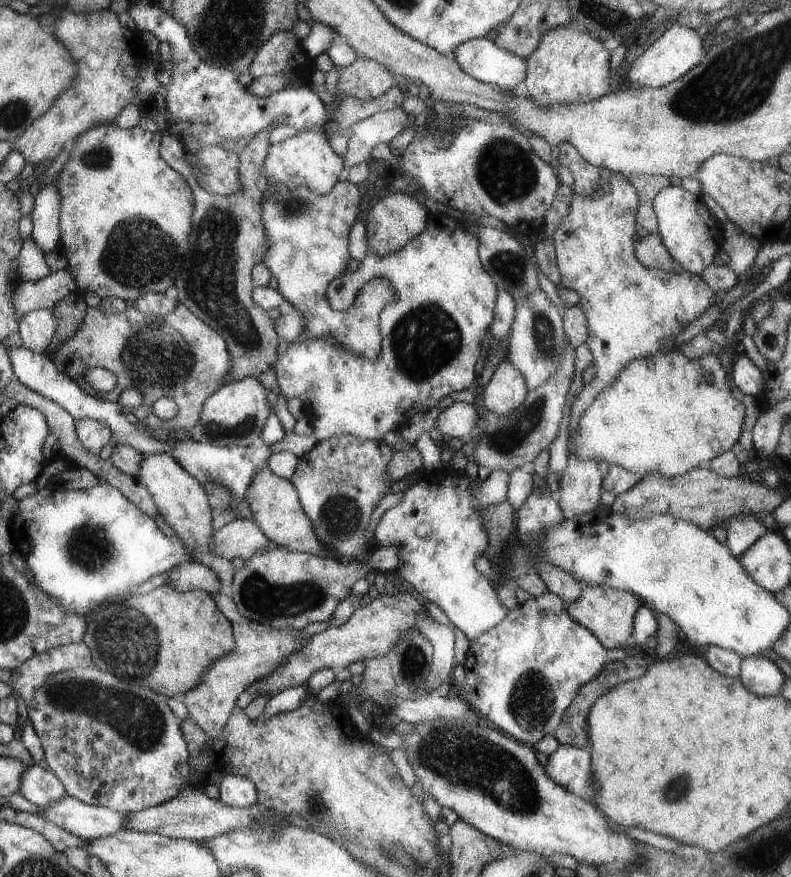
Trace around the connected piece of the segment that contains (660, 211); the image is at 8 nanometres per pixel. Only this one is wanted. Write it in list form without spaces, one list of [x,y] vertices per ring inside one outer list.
[[[666,185],[655,194],[652,207],[656,218],[655,232],[659,234],[663,248],[681,265],[682,270],[700,275],[703,269],[712,263],[722,242],[721,221],[707,209],[702,194],[692,194],[681,185]]]

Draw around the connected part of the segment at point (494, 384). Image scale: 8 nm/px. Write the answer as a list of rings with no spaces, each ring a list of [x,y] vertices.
[[[503,358],[485,384],[481,402],[491,414],[505,418],[523,402],[527,391],[523,376],[513,368],[509,360]]]

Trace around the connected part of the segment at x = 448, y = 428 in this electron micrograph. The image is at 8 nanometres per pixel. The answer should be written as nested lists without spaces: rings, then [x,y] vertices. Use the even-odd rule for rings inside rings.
[[[463,401],[453,402],[437,415],[434,427],[445,440],[448,438],[466,439],[473,430],[478,416],[473,404],[466,404]]]

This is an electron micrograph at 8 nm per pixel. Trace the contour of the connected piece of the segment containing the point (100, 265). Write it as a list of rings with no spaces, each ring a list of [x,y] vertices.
[[[139,125],[130,129],[94,126],[66,147],[68,159],[55,180],[59,192],[58,249],[65,256],[66,269],[73,274],[76,291],[100,299],[117,296],[133,304],[145,292],[164,292],[179,274],[191,226],[192,184],[159,156],[163,133],[144,131]]]

